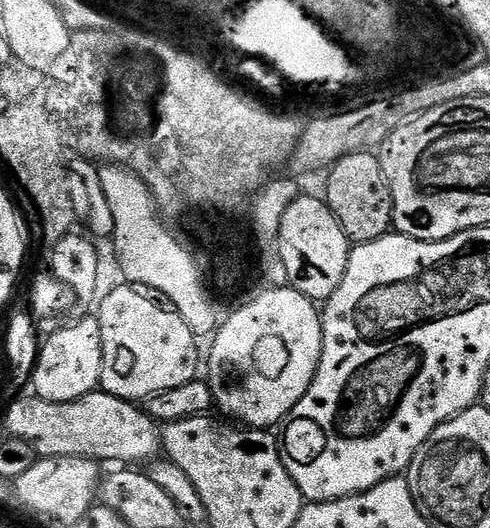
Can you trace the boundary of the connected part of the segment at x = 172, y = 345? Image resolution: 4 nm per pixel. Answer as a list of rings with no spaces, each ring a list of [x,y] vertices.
[[[123,287],[110,289],[98,311],[102,334],[100,388],[123,400],[143,402],[162,390],[174,390],[174,386],[186,386],[197,379],[198,338],[190,326],[171,307],[155,304],[139,287]]]

